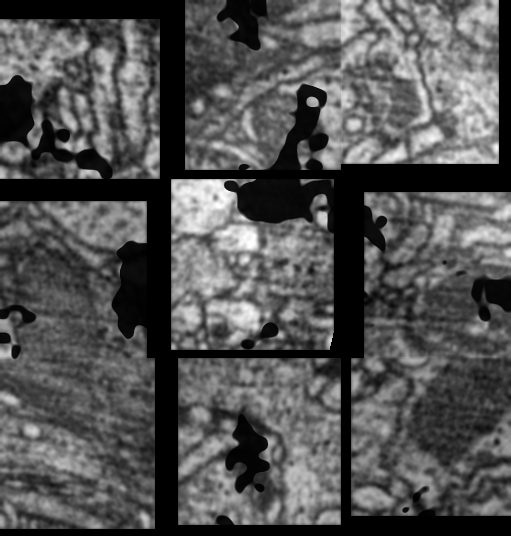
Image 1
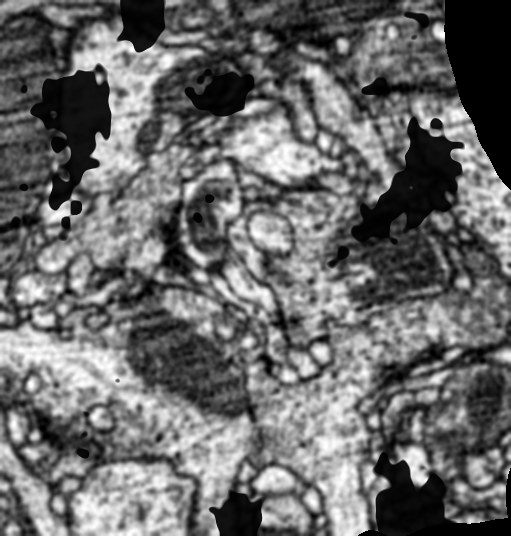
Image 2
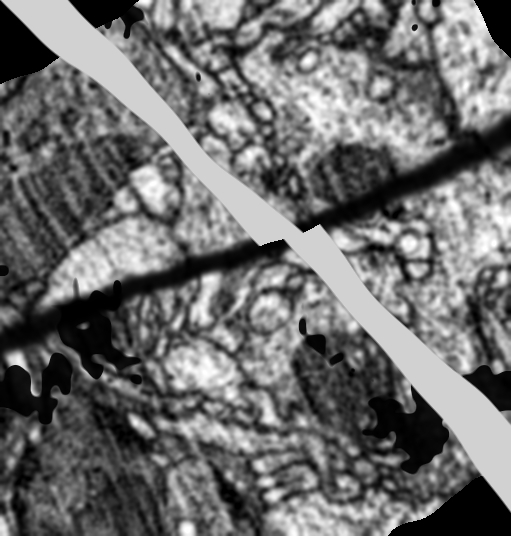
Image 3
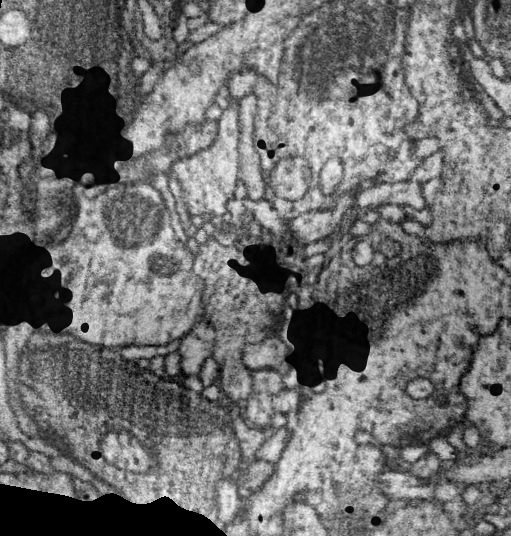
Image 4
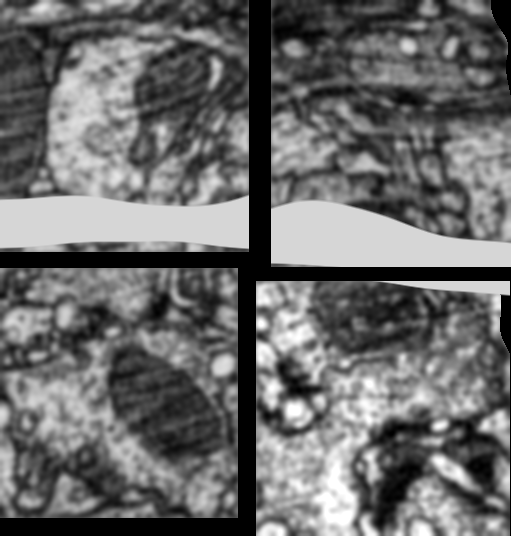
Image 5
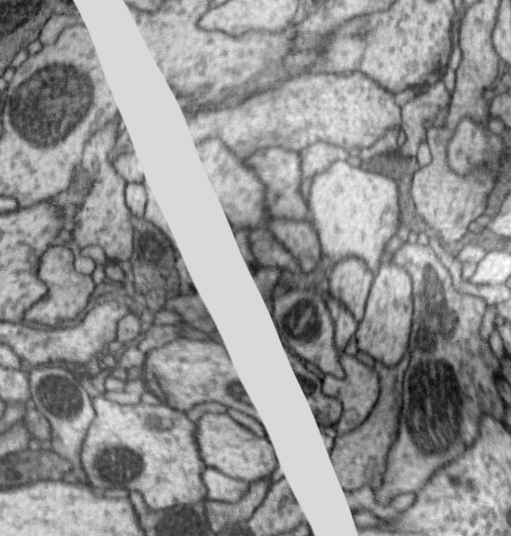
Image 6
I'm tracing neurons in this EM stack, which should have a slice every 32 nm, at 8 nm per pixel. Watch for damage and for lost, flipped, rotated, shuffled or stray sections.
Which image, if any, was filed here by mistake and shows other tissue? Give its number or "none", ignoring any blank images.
6

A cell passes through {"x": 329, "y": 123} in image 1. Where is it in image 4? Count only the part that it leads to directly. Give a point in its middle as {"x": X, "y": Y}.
{"x": 125, "y": 284}

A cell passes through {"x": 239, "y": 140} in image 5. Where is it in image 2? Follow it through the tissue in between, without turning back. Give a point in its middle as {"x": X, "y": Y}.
{"x": 264, "y": 146}

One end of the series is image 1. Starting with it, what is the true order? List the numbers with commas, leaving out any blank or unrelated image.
1, 5, 3, 2, 4

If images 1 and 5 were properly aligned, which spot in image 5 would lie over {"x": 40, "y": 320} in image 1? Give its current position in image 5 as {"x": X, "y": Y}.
{"x": 21, "y": 93}

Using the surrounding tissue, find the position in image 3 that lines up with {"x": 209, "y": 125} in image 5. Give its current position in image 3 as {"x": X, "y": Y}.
{"x": 156, "y": 341}

